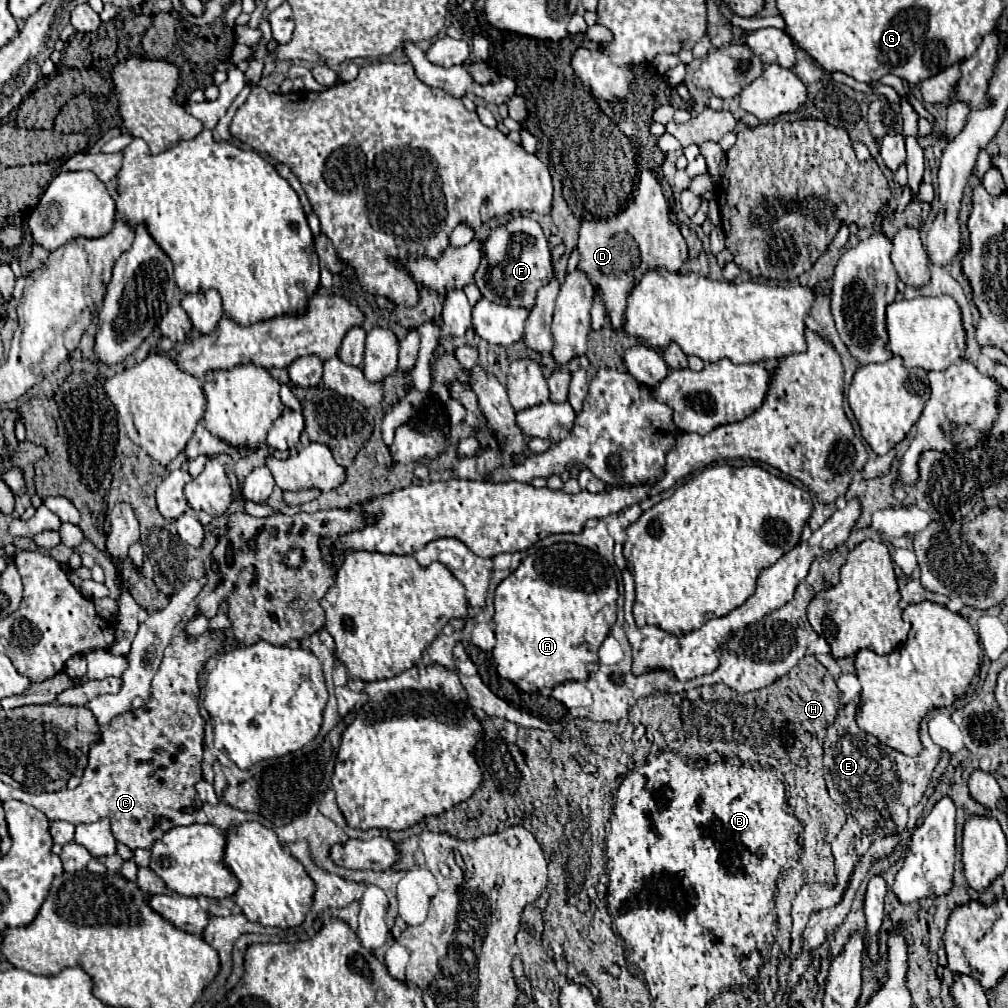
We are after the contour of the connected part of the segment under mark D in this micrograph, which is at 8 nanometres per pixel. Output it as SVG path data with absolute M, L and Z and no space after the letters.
M642 170L634 200L624 212L616 214L610 220L582 224L578 248L582 252L578 268L588 274L594 288L600 288L606 302L608 318L612 322L612 328L616 330L618 324L622 324L626 292L630 292L630 288L638 284L642 272L646 272L648 268L666 268L668 272L678 272L688 260L686 240L682 238L678 226L670 220L668 202L662 186L650 170Z

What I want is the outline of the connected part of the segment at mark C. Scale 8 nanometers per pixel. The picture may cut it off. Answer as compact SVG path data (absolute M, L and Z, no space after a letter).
M178 632L170 644L170 652L162 660L158 672L152 680L152 694L146 706L138 710L124 712L116 716L108 728L100 734L100 738L92 744L88 754L88 766L84 770L82 782L74 790L66 792L46 792L46 794L28 794L24 790L14 790L12 798L24 804L34 806L44 812L50 822L66 820L72 824L96 822L100 818L108 818L112 826L112 834L118 842L126 844L130 850L134 848L150 848L158 836L174 826L194 824L192 816L196 812L196 790L194 784L202 778L202 748L204 748L204 720L198 710L198 674L204 668L204 662L224 648L226 634L206 634L198 640L188 640L184 632Z

